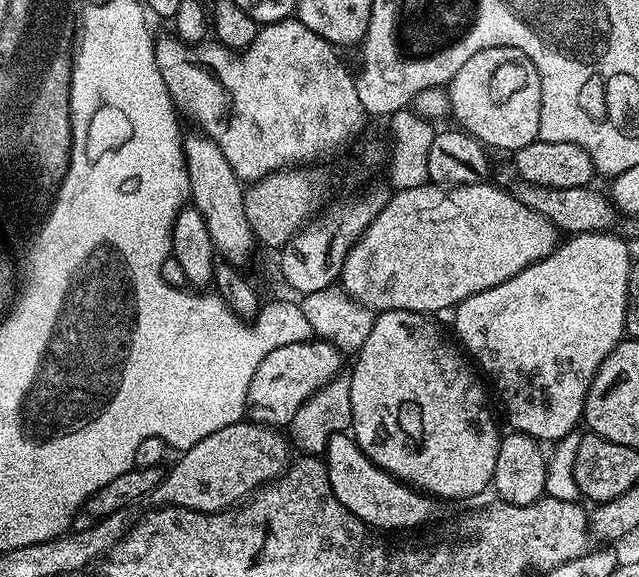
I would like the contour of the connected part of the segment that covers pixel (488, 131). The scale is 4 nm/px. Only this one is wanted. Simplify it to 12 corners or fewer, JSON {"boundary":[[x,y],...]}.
{"boundary":[[516,47],[446,88],[458,126],[514,153],[539,138],[541,76]]}

